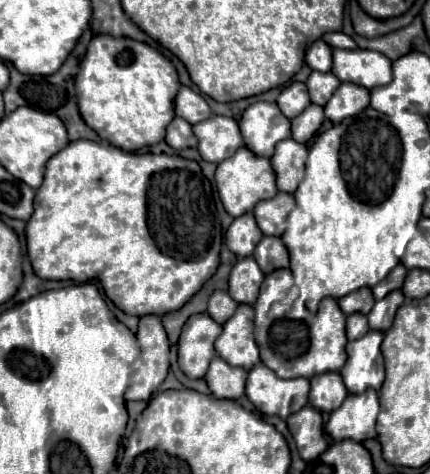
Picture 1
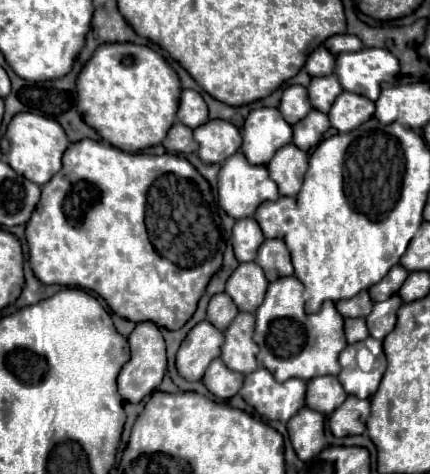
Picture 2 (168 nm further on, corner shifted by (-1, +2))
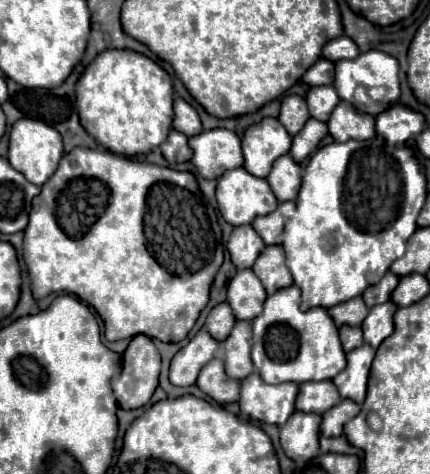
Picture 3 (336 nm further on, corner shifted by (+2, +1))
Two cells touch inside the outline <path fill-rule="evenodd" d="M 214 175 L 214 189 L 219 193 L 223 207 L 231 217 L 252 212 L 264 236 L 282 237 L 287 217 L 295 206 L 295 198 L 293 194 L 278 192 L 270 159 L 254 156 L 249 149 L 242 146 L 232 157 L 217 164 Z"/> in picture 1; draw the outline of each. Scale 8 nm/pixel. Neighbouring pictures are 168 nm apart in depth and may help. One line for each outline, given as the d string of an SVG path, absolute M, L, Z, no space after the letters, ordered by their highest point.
M244 146L237 149L229 159L218 163L214 175L214 189L219 193L225 211L233 218L252 212L257 202L276 197L278 193L271 160L266 157L254 156Z
M278 192L276 197L257 202L252 210L254 220L264 236L281 238L293 206L293 194Z

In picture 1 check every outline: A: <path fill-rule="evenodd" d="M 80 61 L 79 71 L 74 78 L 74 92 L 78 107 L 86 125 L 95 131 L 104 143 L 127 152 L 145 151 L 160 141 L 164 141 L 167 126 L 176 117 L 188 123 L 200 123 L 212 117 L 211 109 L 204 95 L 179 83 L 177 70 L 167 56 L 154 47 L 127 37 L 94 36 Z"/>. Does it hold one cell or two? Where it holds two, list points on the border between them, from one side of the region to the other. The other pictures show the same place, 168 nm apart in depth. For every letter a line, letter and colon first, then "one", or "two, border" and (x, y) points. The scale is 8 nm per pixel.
A: two, border (181, 85), (173, 101), (175, 115)

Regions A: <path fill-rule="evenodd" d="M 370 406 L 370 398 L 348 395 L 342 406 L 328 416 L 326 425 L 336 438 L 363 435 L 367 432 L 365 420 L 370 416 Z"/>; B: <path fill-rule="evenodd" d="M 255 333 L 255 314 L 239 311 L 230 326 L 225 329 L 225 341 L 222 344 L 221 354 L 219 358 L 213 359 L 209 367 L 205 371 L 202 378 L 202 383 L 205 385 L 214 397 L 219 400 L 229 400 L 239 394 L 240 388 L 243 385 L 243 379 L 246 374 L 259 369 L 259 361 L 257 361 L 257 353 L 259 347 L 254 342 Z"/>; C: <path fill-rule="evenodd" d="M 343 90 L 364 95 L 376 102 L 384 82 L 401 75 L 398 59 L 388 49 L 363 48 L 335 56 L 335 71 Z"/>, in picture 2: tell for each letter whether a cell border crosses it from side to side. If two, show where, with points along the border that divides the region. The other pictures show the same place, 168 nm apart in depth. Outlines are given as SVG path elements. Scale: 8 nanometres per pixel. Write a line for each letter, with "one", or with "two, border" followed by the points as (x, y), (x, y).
A: one
B: two, border (219, 358), (232, 370), (242, 372), (245, 375)
C: one

